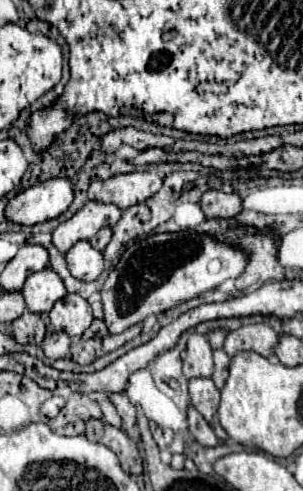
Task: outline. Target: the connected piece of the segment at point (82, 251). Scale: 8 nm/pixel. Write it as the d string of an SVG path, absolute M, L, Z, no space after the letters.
M78 242L66 252L66 262L68 270L72 272L74 278L92 282L100 276L104 270L104 256L100 250L92 248L90 242Z

